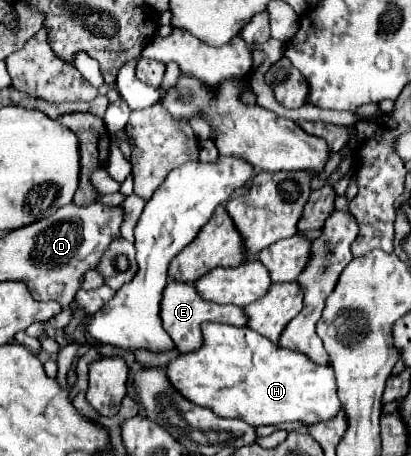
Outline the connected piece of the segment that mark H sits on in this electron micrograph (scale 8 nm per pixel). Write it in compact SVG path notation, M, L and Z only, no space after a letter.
M203 323L203 347L191 353L181 353L165 365L169 383L191 403L209 407L219 417L243 419L251 425L279 425L285 421L303 421L305 425L327 421L341 411L337 399L337 385L331 367L319 367L295 351L283 351L283 347L263 339L249 327L231 327L219 323Z

